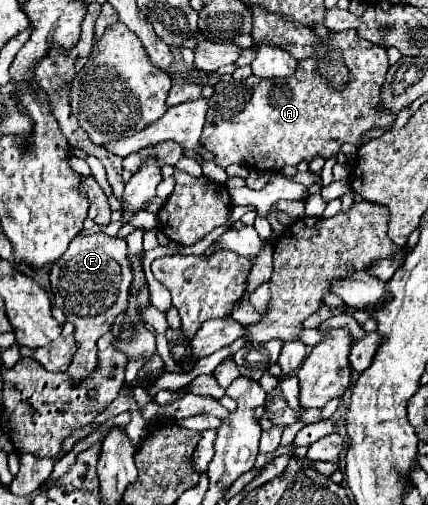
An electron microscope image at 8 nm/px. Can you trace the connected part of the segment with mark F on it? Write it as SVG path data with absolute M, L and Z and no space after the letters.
M78 233L68 251L52 265L50 285L54 291L54 303L66 313L66 319L74 325L74 339L78 351L66 369L74 381L88 377L96 367L96 339L108 333L114 317L126 311L128 289L132 283L132 269L128 263L126 241L106 233L84 235Z

